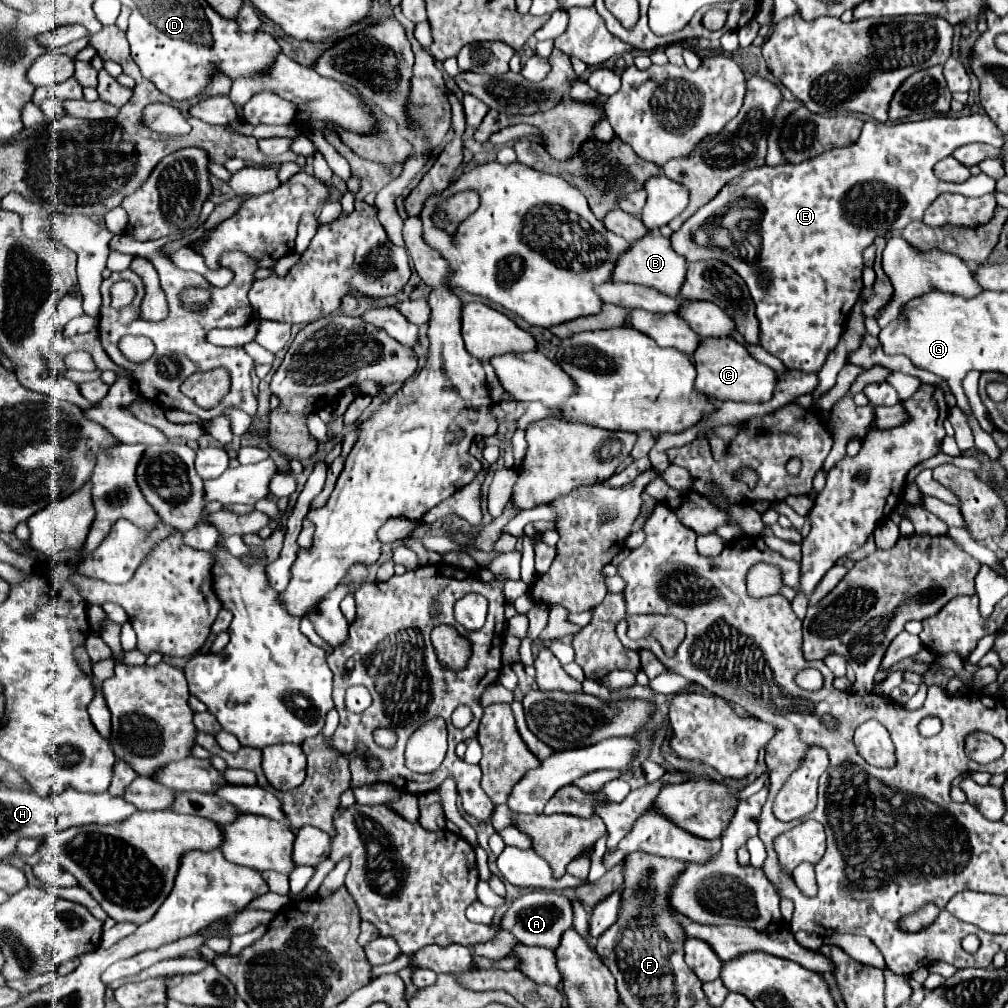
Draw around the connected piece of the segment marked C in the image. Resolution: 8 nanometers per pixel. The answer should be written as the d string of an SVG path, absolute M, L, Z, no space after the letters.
M708 337L702 339L700 349L694 353L696 359L696 389L708 393L714 401L742 401L742 403L766 403L772 399L778 375L768 365L756 361L744 345L736 343L732 337Z

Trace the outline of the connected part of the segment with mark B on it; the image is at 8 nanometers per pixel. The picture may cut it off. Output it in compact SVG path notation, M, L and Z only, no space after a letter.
M650 233L648 237L644 237L644 241L636 241L636 245L630 245L624 257L620 257L612 273L612 281L636 283L658 289L660 293L668 293L670 297L676 297L680 293L680 287L684 285L686 269L688 269L686 259L672 249L672 241L668 237L662 237L660 233Z

